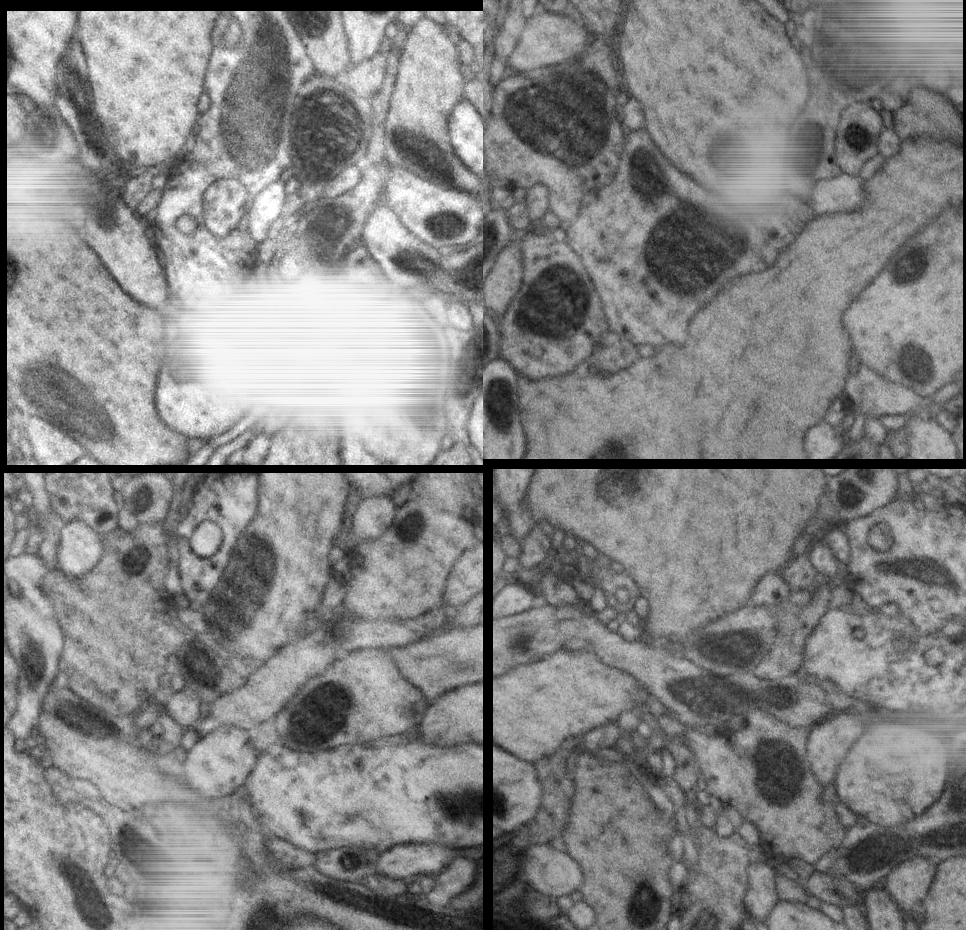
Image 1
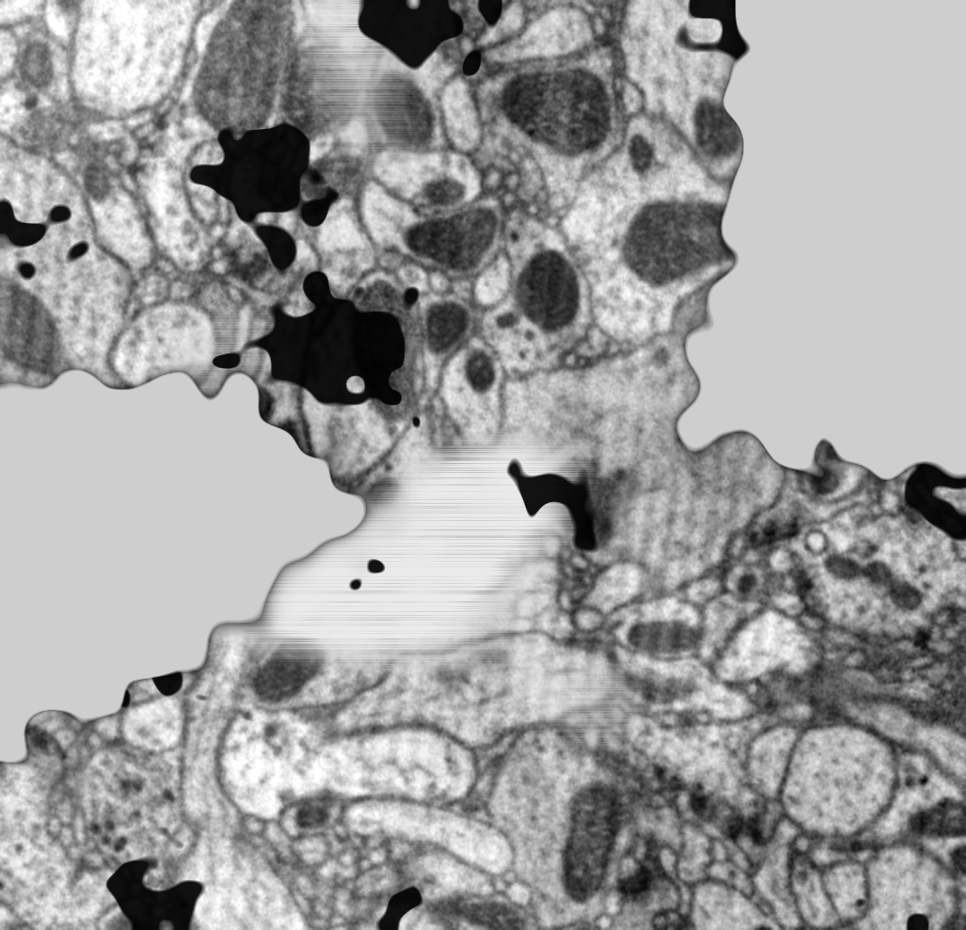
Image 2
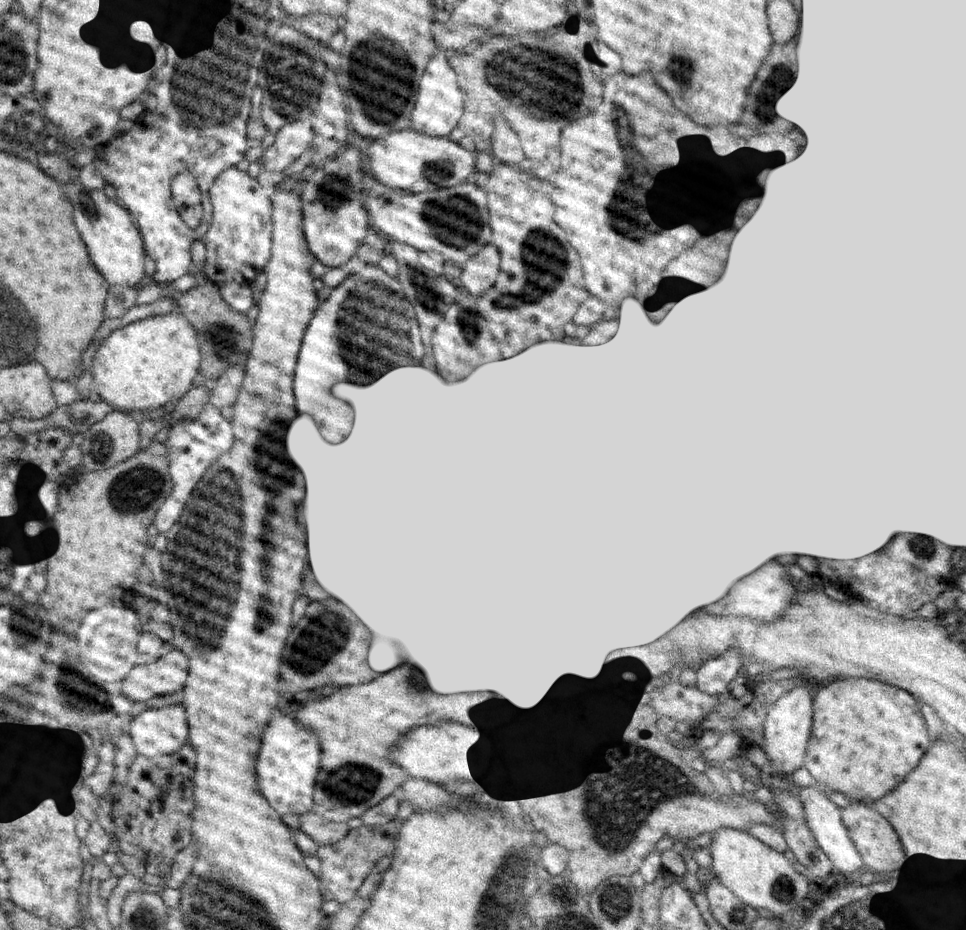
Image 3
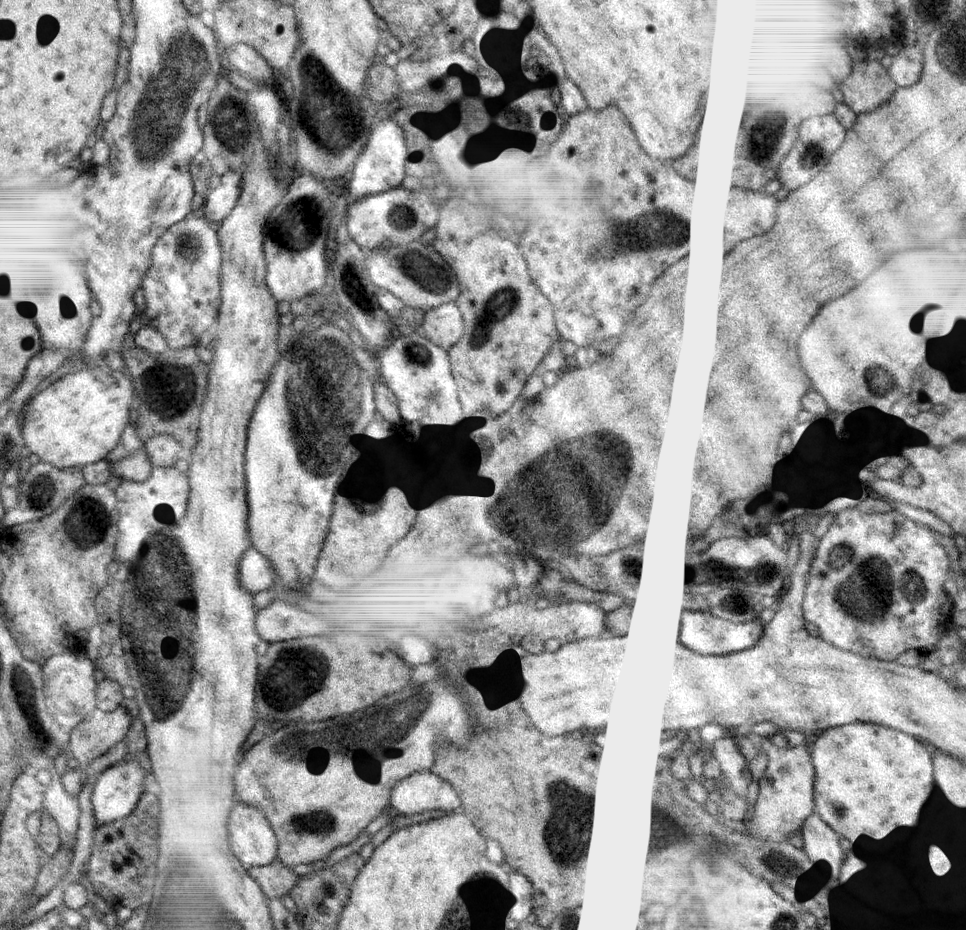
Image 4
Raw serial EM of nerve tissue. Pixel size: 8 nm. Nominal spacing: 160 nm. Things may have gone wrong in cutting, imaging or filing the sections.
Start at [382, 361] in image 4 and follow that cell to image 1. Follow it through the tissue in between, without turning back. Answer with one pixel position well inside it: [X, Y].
[488, 409]

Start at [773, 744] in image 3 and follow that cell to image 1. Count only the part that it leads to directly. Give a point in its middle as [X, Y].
[831, 740]

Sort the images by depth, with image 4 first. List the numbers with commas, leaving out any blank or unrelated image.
4, 3, 2, 1

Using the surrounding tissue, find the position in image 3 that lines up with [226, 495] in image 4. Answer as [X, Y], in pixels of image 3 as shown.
[273, 450]

